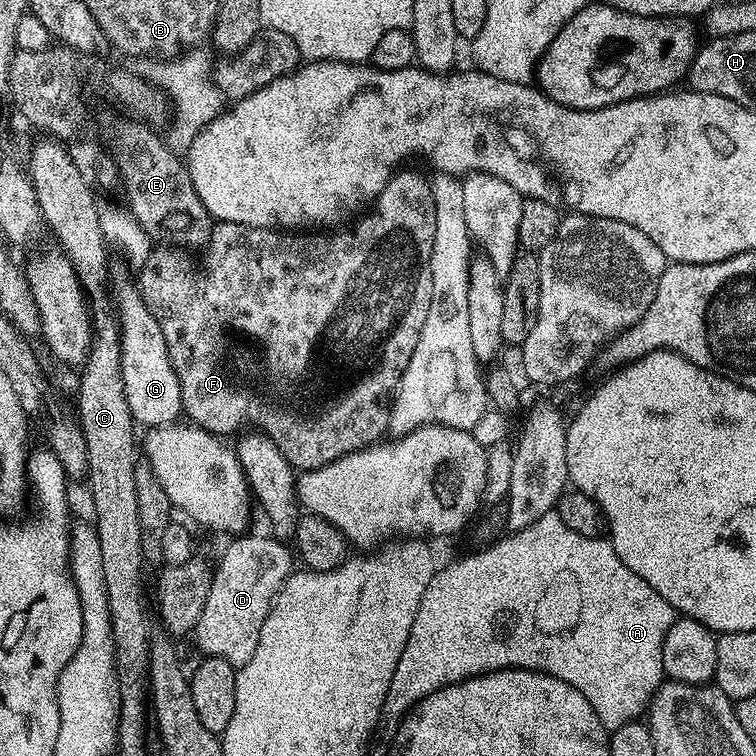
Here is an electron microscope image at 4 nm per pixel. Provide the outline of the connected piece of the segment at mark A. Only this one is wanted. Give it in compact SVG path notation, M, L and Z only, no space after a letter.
M555 511L548 512L538 522L526 526L521 532L512 532L489 544L483 550L476 550L473 556L464 556L457 564L449 568L441 567L436 577L426 586L426 594L422 594L422 602L418 606L418 614L414 614L414 626L410 626L410 638L406 638L406 650L402 650L402 658L398 658L398 667L394 670L394 678L390 678L390 690L386 690L386 702L382 713L383 723L391 726L399 725L401 719L408 715L416 707L422 698L434 694L451 684L457 684L463 680L469 680L475 676L484 676L487 672L501 672L507 668L525 668L531 672L545 672L548 676L558 678L586 698L590 706L594 706L594 714L602 722L602 726L609 730L615 730L627 724L639 721L645 715L646 709L652 703L652 695L658 691L662 681L665 679L663 668L662 650L663 642L666 639L667 631L678 619L676 609L658 594L630 566L618 558L611 539L582 538L582 534L574 534L566 522L556 515Z

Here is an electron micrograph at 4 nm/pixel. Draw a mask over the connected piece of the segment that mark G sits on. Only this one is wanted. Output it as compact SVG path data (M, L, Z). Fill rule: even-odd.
M135 283L120 284L117 288L115 285L114 307L120 322L122 382L133 421L145 429L177 423L184 410L182 390L178 384L178 374L174 374L174 366L166 350L166 338L162 338L162 326L158 326L154 314L150 314L150 310L144 305L144 299Z

